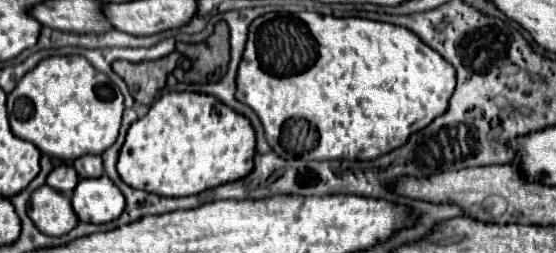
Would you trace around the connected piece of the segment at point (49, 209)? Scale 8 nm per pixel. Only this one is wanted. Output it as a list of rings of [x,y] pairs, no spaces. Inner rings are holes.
[[[42,185],[32,193],[28,217],[42,233],[54,237],[66,235],[78,225],[78,217],[72,211],[70,199],[48,185]]]

